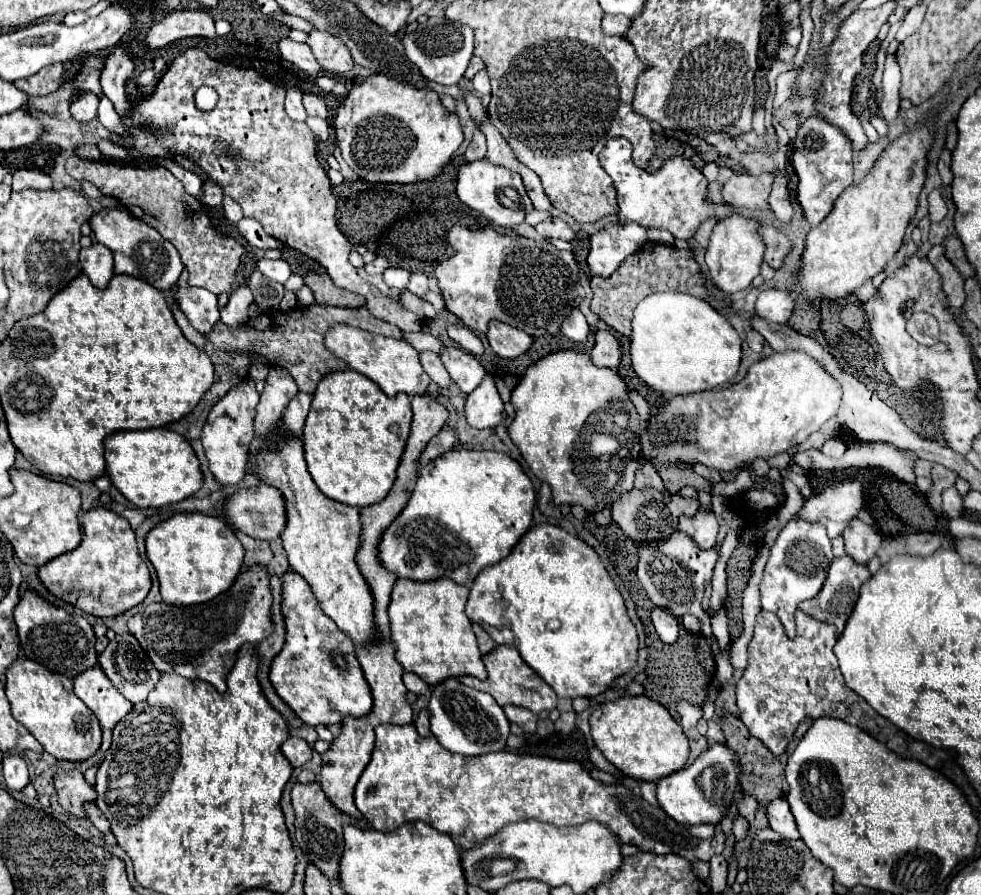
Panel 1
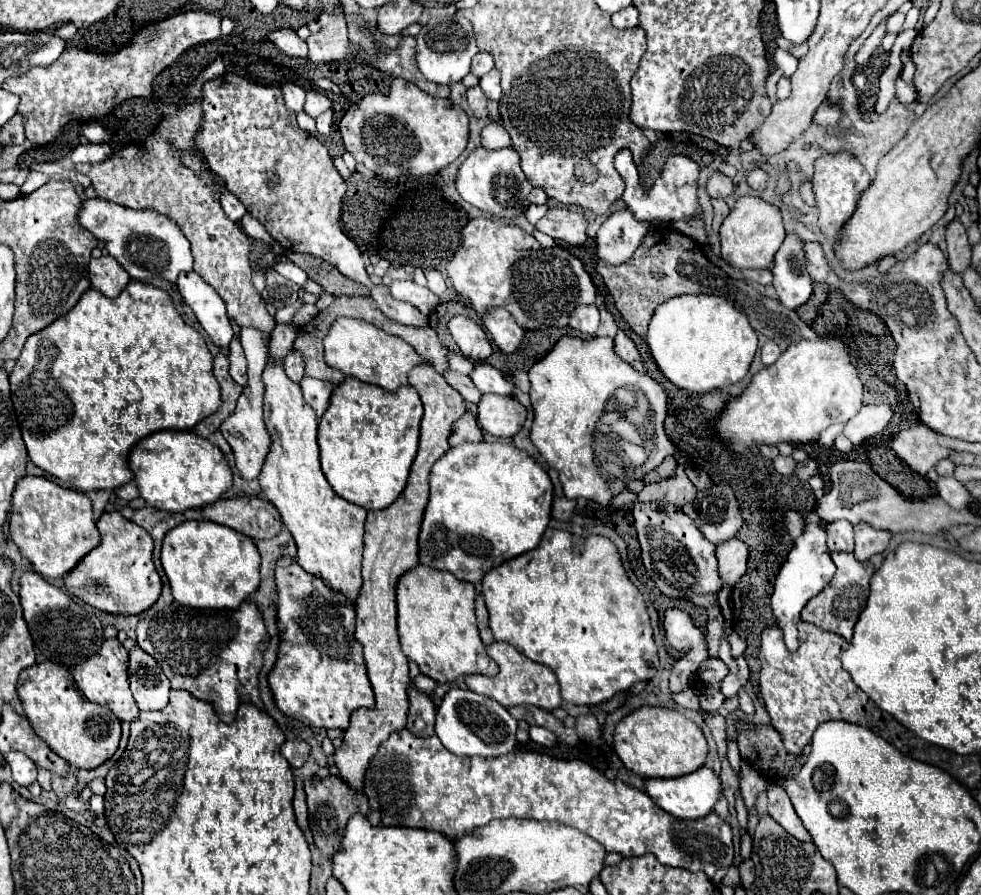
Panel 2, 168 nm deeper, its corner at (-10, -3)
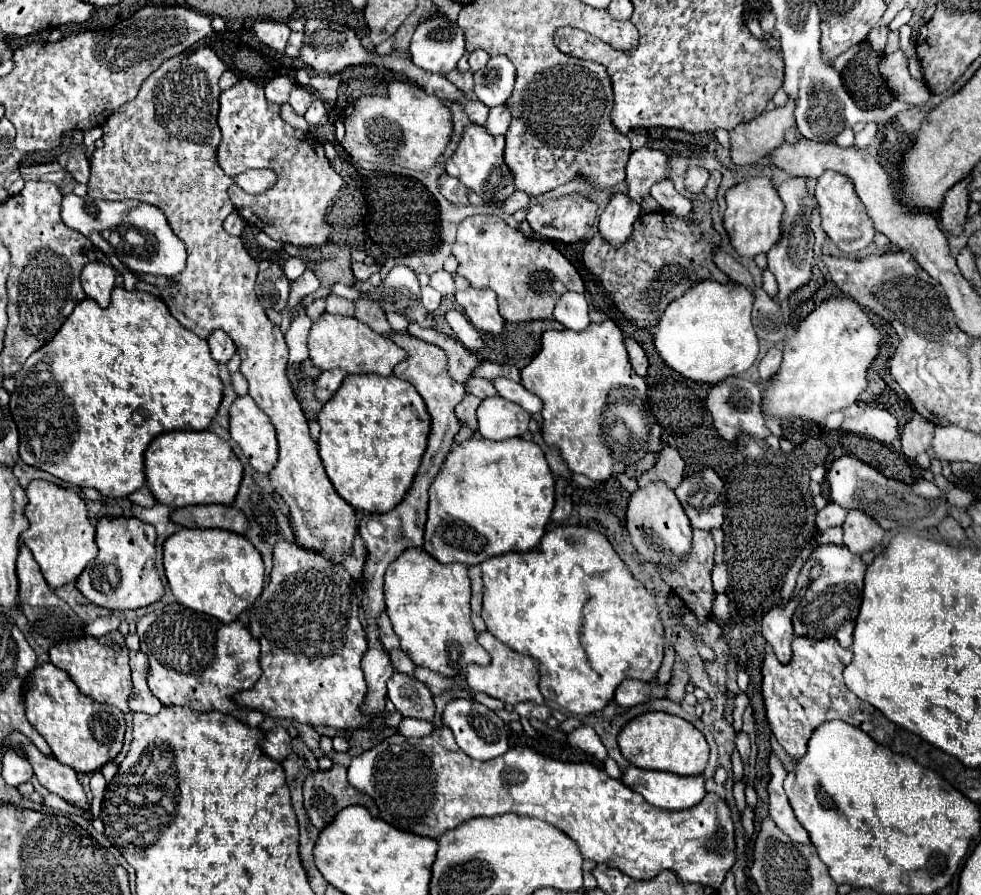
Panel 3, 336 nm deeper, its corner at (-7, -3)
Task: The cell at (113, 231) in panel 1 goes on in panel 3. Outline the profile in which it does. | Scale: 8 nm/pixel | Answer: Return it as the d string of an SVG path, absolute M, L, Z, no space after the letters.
M65 194L61 202L61 220L65 226L87 236L101 252L115 254L129 270L169 278L185 268L187 250L183 248L183 242L167 226L163 212L151 204L139 200L109 202Z

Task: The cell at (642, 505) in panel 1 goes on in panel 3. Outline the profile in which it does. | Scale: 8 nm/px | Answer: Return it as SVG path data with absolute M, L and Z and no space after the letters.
M663 446L657 454L655 466L645 470L639 476L639 486L647 486L649 482L663 480L669 488L675 490L683 480L683 468L685 468L685 464L683 464L679 450L673 446Z

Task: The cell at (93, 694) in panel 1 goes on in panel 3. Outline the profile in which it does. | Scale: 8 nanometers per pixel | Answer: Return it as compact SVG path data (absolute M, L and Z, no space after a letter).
M113 630L105 636L93 638L83 636L75 638L75 642L61 642L49 648L51 664L55 664L59 670L65 670L73 682L79 686L79 690L87 696L91 696L97 702L113 704L121 712L129 712L127 698L131 694L133 682L131 682L131 668L129 668L129 650L125 646L125 636L119 630Z

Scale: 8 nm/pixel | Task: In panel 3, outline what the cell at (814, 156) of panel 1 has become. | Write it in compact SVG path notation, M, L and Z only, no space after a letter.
M831 170L825 172L823 176L819 176L817 188L815 188L815 198L819 202L821 226L823 226L825 234L837 244L839 250L853 254L873 242L873 236L875 236L873 222L871 222L863 202L857 198L853 182L847 180L847 176L839 174L839 172L831 172Z

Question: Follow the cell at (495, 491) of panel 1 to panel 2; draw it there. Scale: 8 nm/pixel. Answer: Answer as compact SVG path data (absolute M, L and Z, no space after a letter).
M500 442L460 444L450 448L430 472L430 500L426 504L418 534L418 560L422 566L448 570L458 580L476 584L490 568L538 546L550 522L550 506L552 482L544 468L526 452Z

